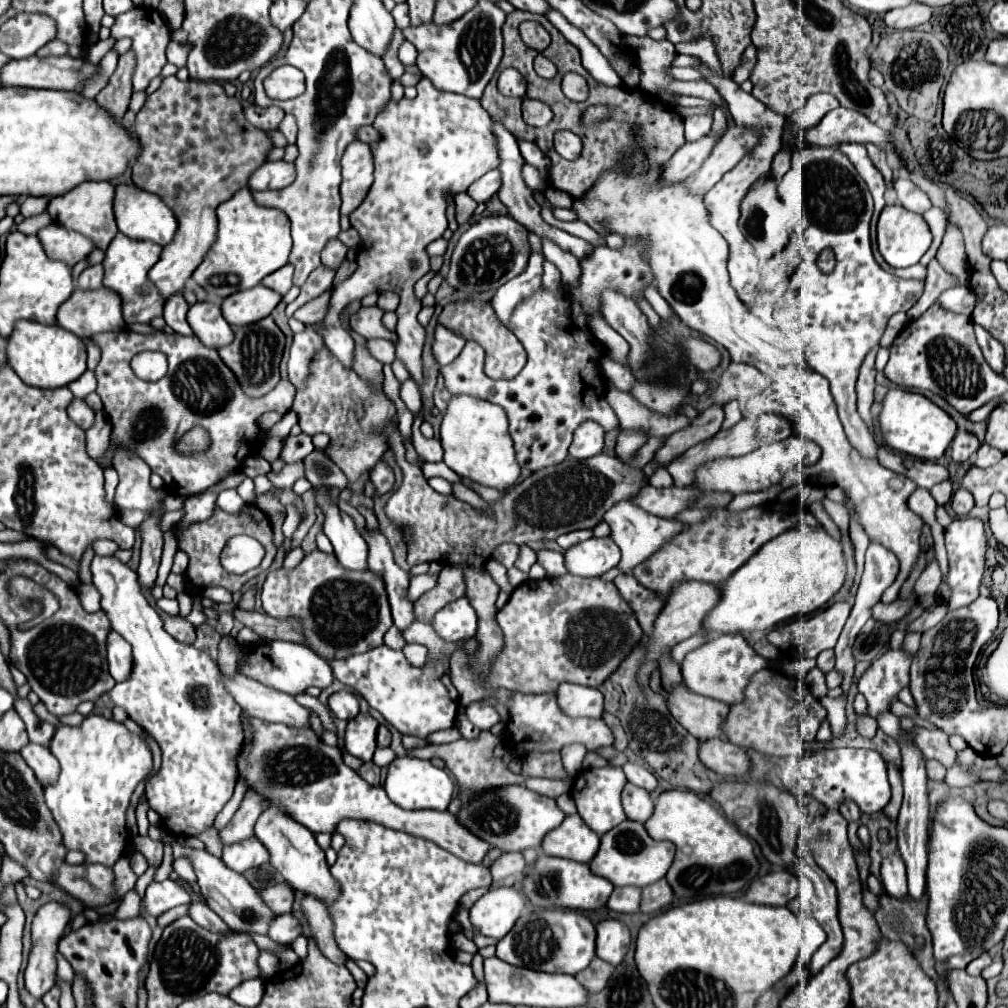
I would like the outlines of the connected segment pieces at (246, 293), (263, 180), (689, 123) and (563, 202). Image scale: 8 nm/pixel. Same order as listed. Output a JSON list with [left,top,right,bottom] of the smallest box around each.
[[221,284,283,326],[249,160,295,192],[685,116,711,142],[547,188,573,208]]

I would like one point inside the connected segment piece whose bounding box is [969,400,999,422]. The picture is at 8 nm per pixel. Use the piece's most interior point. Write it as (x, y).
(981, 413)

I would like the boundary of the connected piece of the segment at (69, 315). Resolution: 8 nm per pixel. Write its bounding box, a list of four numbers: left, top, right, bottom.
[57,288,125,340]

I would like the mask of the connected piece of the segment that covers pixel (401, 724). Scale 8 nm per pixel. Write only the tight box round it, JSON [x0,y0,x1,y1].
[331,646,459,738]

